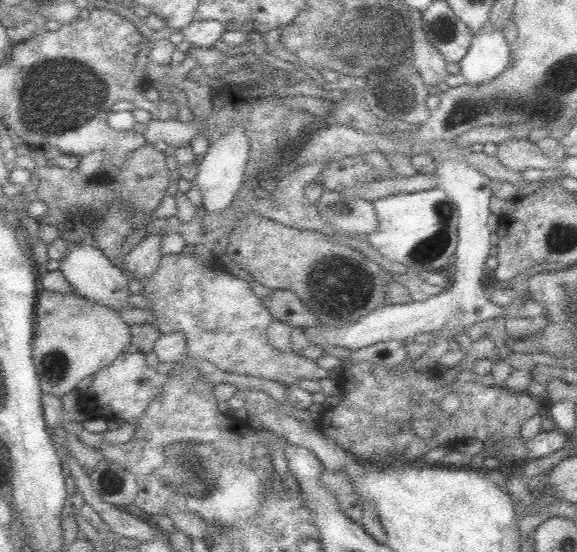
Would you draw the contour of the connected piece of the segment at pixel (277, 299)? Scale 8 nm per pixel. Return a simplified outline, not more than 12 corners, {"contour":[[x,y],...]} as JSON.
{"contour":[[291,291],[262,300],[274,320],[311,331],[316,316]]}

